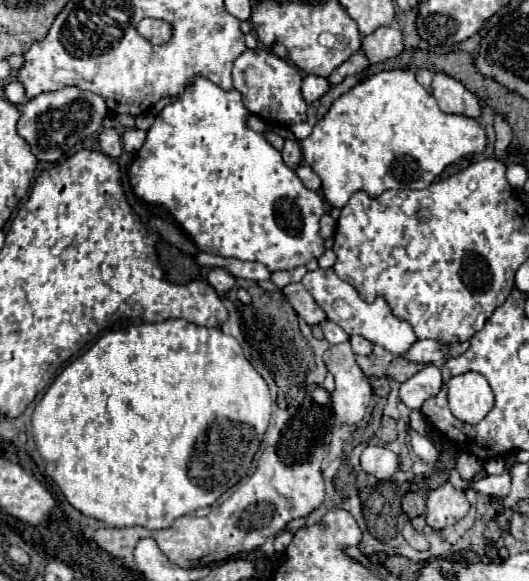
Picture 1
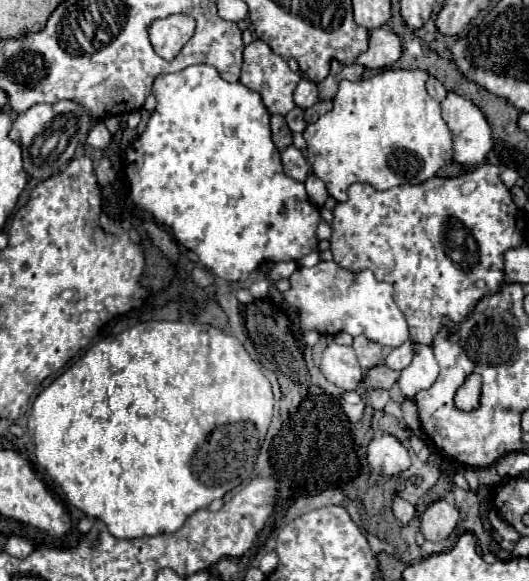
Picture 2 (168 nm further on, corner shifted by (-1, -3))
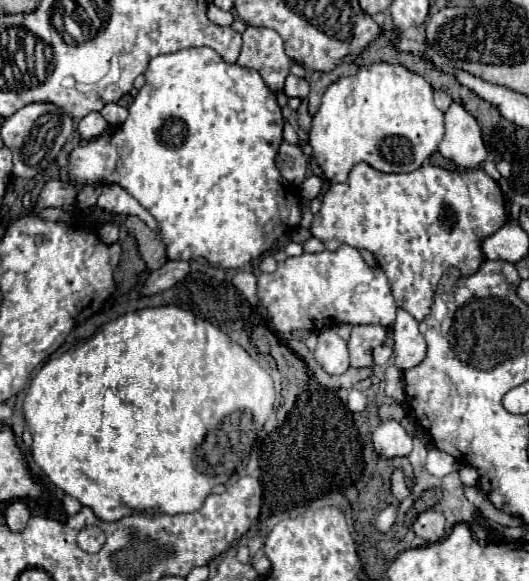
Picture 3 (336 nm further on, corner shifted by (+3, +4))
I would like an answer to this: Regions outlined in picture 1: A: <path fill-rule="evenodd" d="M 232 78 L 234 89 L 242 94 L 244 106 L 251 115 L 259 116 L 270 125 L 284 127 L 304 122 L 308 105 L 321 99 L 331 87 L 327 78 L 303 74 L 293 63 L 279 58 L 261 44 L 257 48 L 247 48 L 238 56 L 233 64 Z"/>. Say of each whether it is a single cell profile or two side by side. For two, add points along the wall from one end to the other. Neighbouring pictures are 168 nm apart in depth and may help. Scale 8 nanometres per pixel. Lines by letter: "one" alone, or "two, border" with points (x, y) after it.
A: two, border (304, 74), (301, 79), (300, 90), (303, 99), (308, 104)

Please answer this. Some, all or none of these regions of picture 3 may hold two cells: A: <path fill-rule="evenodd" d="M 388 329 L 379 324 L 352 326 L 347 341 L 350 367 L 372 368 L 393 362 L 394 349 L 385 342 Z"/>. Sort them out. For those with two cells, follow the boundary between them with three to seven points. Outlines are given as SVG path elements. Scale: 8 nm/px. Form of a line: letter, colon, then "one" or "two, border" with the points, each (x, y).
A: two, border (385, 343), (377, 345), (371, 351), (374, 364)

